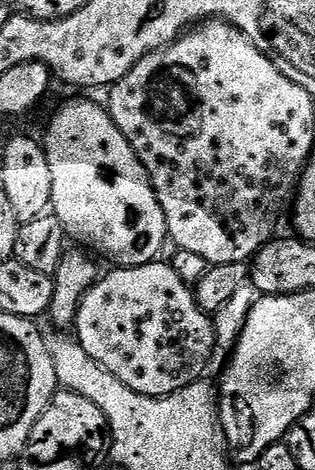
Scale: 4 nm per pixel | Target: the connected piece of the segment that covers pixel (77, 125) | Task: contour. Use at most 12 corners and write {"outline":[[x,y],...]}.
{"outline":[[103,103],[42,136],[67,239],[122,268],[168,239],[148,173]]}

